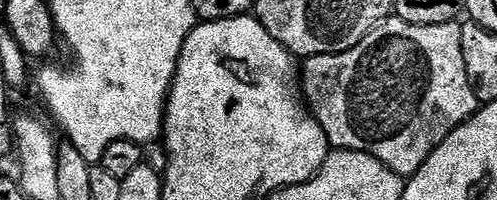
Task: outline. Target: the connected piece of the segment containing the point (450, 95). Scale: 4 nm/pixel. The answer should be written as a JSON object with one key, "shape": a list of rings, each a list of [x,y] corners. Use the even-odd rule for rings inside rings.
{"shape":[[[391,17],[373,27],[352,49],[335,55],[312,55],[301,64],[300,86],[306,106],[324,129],[331,148],[359,151],[376,157],[389,171],[409,177],[459,125],[467,123],[480,106],[464,69],[462,23],[412,25]]]}

